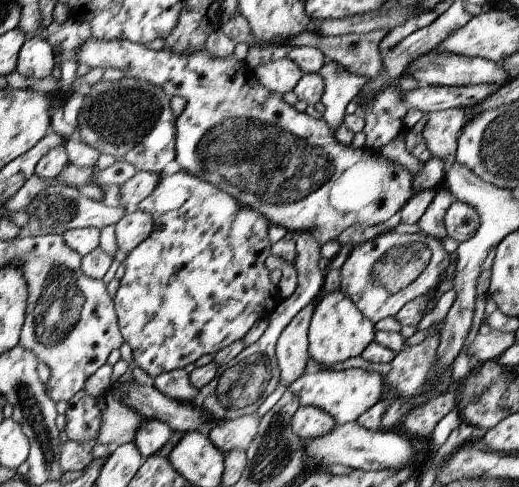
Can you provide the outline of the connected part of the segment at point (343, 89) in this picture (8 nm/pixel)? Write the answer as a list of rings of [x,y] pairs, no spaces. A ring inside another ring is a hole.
[[[327,61],[319,74],[324,78],[322,102],[325,105],[323,119],[332,128],[332,133],[344,120],[347,104],[360,94],[368,78],[351,74],[335,61]]]

